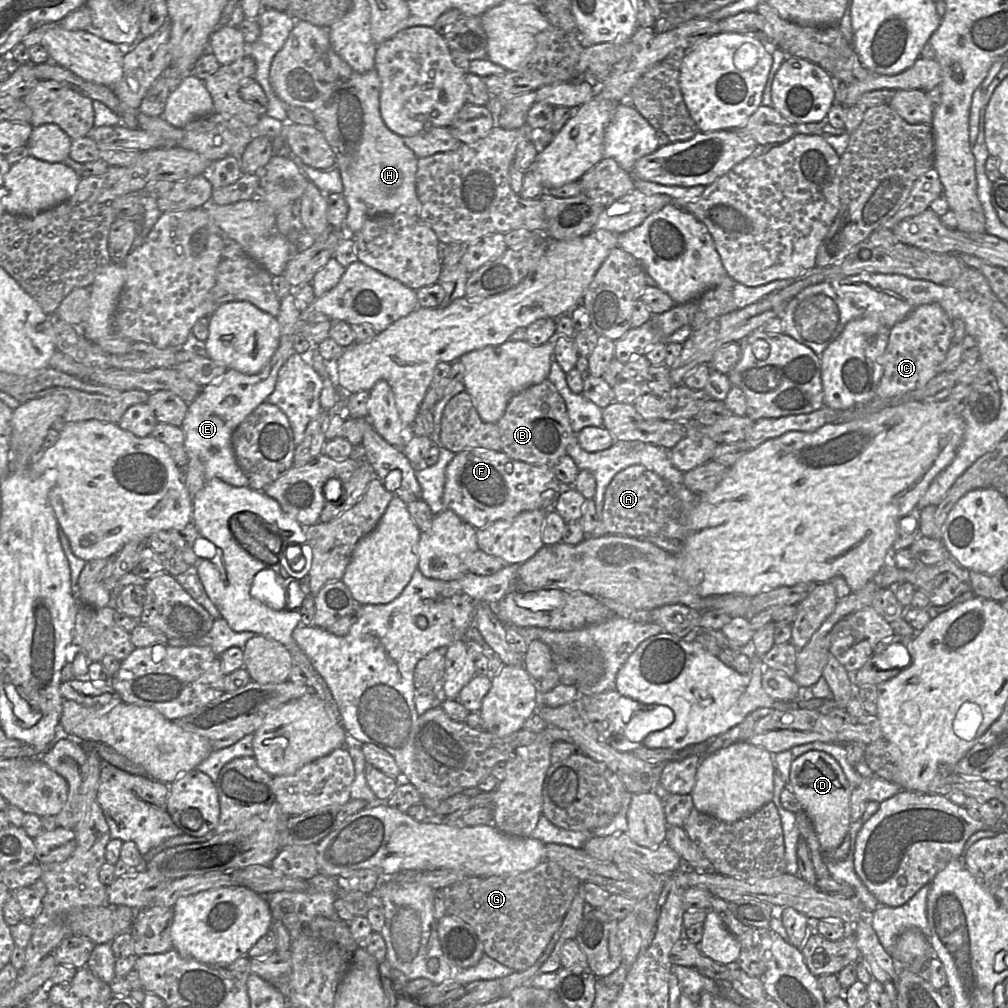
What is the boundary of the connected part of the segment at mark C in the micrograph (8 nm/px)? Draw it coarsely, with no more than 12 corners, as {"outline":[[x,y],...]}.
{"outline":[[924,304],[889,330],[875,399],[925,386],[952,321]]}

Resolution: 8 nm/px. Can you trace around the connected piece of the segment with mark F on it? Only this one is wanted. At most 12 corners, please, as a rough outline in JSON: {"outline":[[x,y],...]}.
{"outline":[[467,448],[446,467],[443,504],[480,529],[553,509],[552,467]]}

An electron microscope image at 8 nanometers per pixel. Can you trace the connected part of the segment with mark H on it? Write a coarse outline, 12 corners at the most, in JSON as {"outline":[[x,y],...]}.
{"outline":[[296,21],[269,79],[335,153],[347,235],[419,216],[418,159],[376,69]]}

